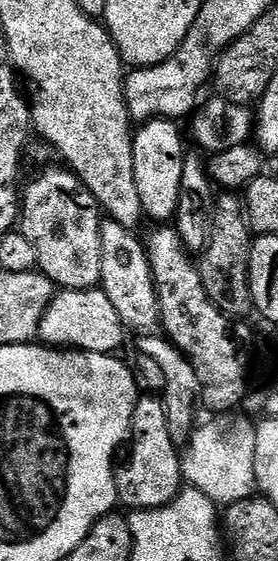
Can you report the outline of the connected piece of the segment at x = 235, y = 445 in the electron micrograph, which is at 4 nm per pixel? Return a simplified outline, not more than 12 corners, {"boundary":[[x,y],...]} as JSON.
{"boundary":[[193,430],[181,478],[220,507],[253,498],[256,430]]}

